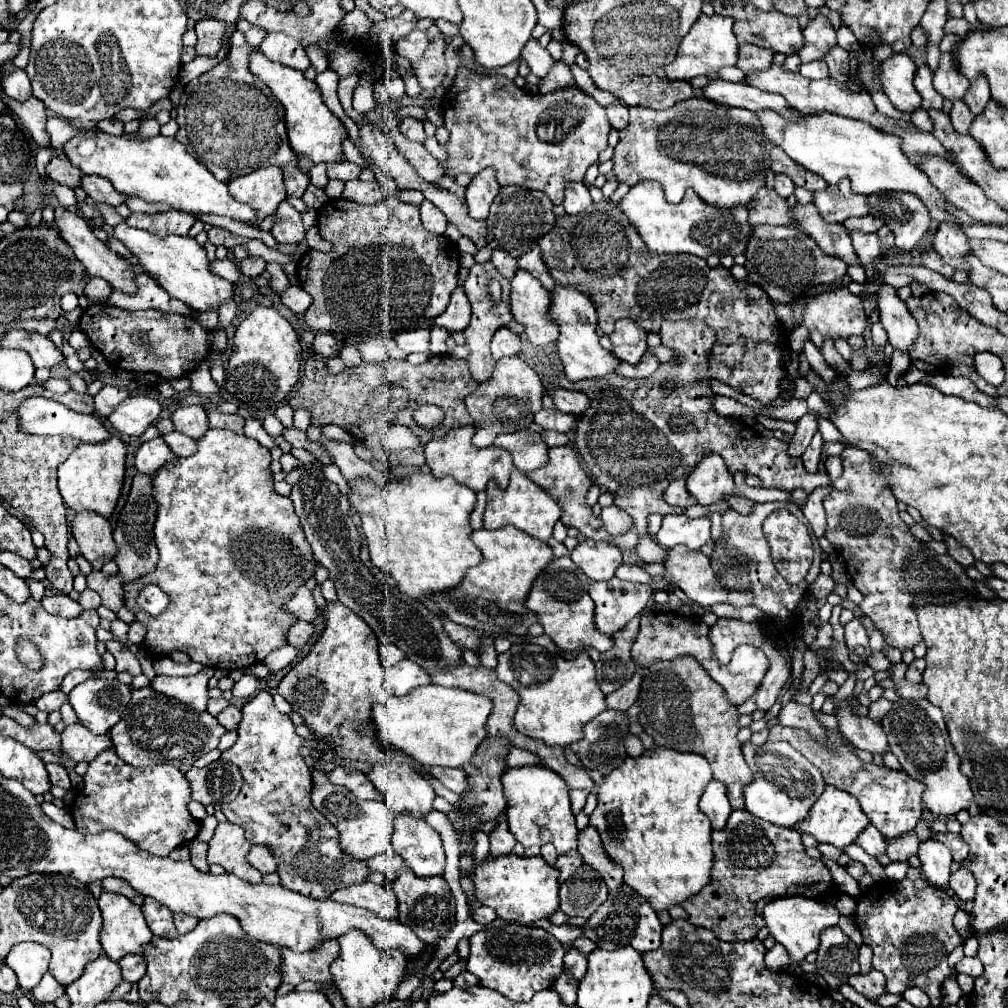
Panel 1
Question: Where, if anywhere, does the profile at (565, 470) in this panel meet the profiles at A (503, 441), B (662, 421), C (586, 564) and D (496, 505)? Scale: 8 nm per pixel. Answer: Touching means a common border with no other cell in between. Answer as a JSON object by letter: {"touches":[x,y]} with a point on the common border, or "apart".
{"A":{"touches":[542,466]},"B":{"touches":[581,462]},"C":{"touches":[599,541]},"D":{"touches":[547,494]}}

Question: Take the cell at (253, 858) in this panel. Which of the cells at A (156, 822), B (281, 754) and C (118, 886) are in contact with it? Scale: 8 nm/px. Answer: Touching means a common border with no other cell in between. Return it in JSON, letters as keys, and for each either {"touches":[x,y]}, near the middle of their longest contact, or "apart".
{"A":"apart","B":{"touches":[270,851]},"C":"apart"}

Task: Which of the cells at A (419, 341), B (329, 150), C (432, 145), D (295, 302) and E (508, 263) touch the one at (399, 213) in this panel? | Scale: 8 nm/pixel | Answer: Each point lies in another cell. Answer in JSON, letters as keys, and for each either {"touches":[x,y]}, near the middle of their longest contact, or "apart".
{"A":{"touches":[411,329]},"B":"apart","C":"apart","D":{"touches":[309,294]},"E":"apart"}

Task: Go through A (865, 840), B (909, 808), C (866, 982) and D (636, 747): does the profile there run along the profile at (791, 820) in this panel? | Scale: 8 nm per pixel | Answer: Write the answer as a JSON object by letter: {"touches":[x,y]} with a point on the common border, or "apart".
{"A":"apart","B":{"touches":[822,777]},"C":"apart","D":"apart"}

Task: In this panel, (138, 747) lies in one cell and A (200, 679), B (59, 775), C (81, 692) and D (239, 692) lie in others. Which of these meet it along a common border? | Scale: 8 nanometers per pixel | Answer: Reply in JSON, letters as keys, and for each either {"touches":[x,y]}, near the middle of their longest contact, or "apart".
{"A":{"touches":[177,699]},"B":"apart","C":{"touches":[123,711]},"D":"apart"}

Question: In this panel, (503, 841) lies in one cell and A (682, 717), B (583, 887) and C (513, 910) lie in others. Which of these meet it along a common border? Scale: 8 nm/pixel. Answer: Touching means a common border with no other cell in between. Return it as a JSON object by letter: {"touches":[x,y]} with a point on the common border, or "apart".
{"A":"apart","B":"apart","C":{"touches":[500,854]}}

